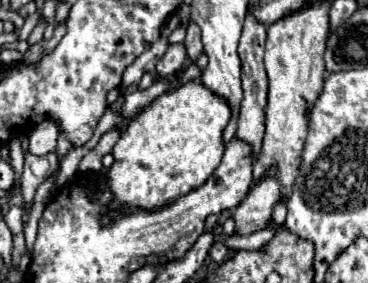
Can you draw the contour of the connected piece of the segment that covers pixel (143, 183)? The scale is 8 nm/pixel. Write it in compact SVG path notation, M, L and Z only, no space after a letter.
M194 80L152 100L130 120L128 130L122 134L112 150L114 164L106 172L108 188L112 188L114 194L112 208L122 208L124 204L128 208L156 208L156 204L168 204L172 196L184 196L184 192L190 192L192 188L204 184L204 180L208 180L208 176L216 170L224 154L222 132L230 122L230 116L232 108L228 106L228 102Z

